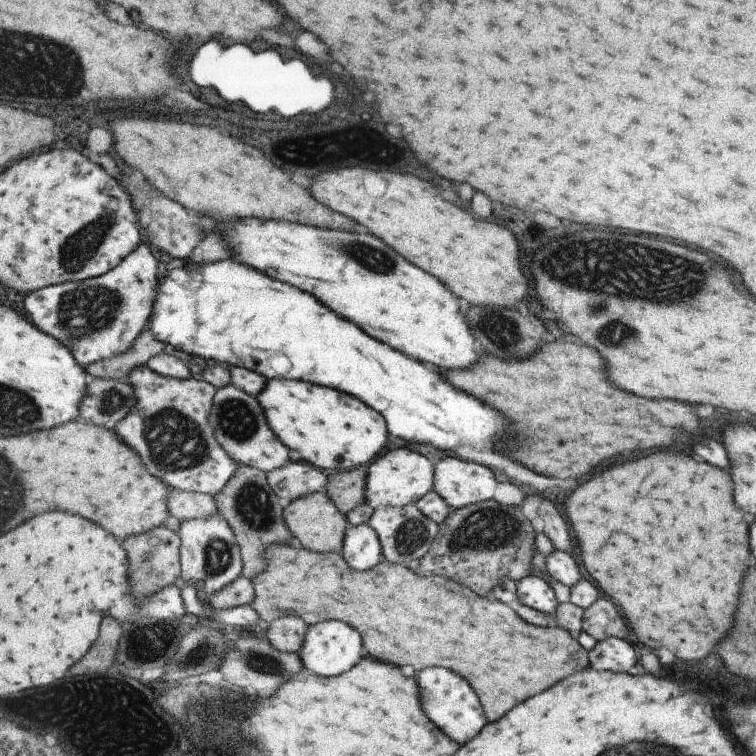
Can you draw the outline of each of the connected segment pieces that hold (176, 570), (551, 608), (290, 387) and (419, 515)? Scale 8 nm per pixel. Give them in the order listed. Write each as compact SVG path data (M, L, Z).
M164 525L149 530L147 534L137 534L125 540L125 550L129 554L129 584L137 602L145 602L161 588L173 586L177 578L182 576L180 546L181 538L176 531Z
M527 576L519 580L516 583L516 595L521 604L547 614L551 623L556 622L560 603L555 596L555 590L543 578Z
M269 380L265 390L257 396L257 400L265 410L265 420L269 422L271 430L279 436L285 446L291 448L295 458L301 461L310 462L313 466L320 468L328 473L335 471L353 470L358 467L366 467L371 462L377 461L377 458L387 450L389 444L389 430L385 418L363 404L361 400L337 392L333 388L323 388L315 386L309 382L299 382L299 380Z
M416 504L403 507L379 507L373 510L368 523L378 532L384 558L395 564L406 565L411 560L422 559L440 533L440 525L425 516Z

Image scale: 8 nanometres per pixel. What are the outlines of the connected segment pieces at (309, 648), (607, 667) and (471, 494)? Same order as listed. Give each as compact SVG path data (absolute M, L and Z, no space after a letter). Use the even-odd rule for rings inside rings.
M323 621L320 624L309 626L303 648L298 653L305 664L305 669L311 669L321 676L337 676L351 670L353 666L357 666L363 660L363 656L365 656L363 636L359 634L359 630L355 630L353 626L349 626L345 622Z
M607 637L596 641L588 651L588 666L605 672L627 672L637 662L633 648L623 639Z
M455 456L441 458L435 470L435 492L454 509L490 501L499 484L493 470L475 462L463 462Z

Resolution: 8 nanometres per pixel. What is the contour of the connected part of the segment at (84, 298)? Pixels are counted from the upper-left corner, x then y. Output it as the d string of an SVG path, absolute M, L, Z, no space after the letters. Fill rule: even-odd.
M142 242L117 268L100 277L69 281L36 290L23 297L31 321L45 334L61 340L86 367L115 356L123 356L149 328L159 286L159 257Z

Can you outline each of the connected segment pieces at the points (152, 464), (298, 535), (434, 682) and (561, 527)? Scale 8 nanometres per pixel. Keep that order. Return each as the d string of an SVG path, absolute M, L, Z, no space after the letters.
M141 366L135 368L126 379L129 386L133 384L135 394L137 394L137 406L131 408L128 416L125 416L119 424L112 429L117 432L117 436L131 446L141 458L148 471L153 473L155 478L161 478L167 486L175 487L187 492L205 493L215 496L219 494L229 480L233 478L233 474L241 465L235 462L233 458L227 454L227 450L219 444L217 436L215 436L214 426L209 422L209 414L211 414L211 406L215 400L218 388L209 384L203 379L187 378L187 380L179 380L179 378L171 378L171 376L161 376L159 372L155 372L149 366Z
M326 491L315 492L285 504L284 517L287 528L300 546L317 552L341 552L349 524L347 516L337 510L336 503Z
M429 668L419 672L419 682L421 686L425 686L425 698L421 700L425 714L429 716L431 722L435 722L439 728L445 728L447 734L453 734L453 738L457 738L457 742L469 742L473 740L485 726L487 726L487 718L483 712L483 706L475 694L475 690L471 688L471 684L457 672L447 670L447 668Z
M541 502L537 510L537 524L541 531L552 541L553 547L573 554L573 536L563 520L563 514L553 502Z

